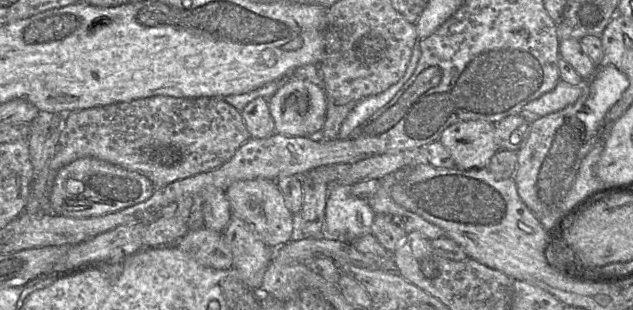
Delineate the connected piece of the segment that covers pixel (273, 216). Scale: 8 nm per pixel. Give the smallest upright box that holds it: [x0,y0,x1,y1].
[226,178,293,249]

